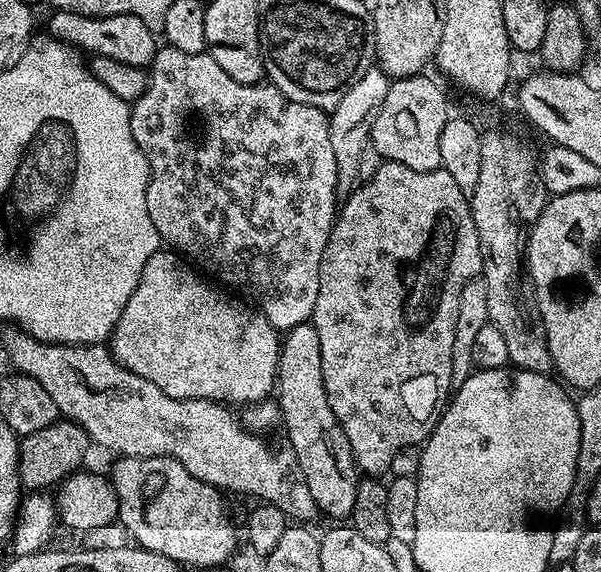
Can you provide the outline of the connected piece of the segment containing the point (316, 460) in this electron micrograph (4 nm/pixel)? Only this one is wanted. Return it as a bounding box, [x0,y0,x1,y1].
[274,321,358,520]

